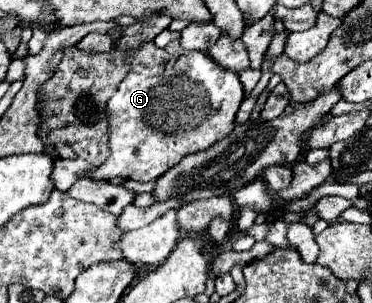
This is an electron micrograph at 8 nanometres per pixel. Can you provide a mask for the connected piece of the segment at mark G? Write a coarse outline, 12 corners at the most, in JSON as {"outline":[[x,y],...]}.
{"outline":[[208,53],[178,77],[130,73],[106,105],[110,157],[58,159],[58,191],[85,172],[154,181],[224,139],[244,99]]}

